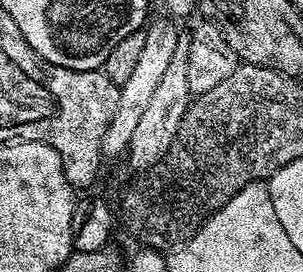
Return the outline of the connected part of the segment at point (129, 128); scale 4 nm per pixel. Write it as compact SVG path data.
M160 19L152 26L149 24L144 29L146 44L138 58L138 64L134 66L134 75L126 79L126 83L120 86L120 98L118 99L118 111L114 111L114 119L110 119L110 127L106 129L106 139L102 139L102 154L105 158L116 157L127 154L130 135L134 135L134 130L141 116L146 112L154 90L158 88L158 83L162 80L170 59L174 59L176 44L181 41L181 34L176 34L177 22L172 19Z

